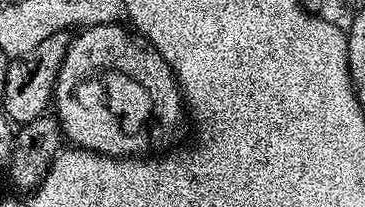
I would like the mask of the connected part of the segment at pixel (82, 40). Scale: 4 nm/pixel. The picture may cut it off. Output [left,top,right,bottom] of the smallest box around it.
[52,23,188,159]

